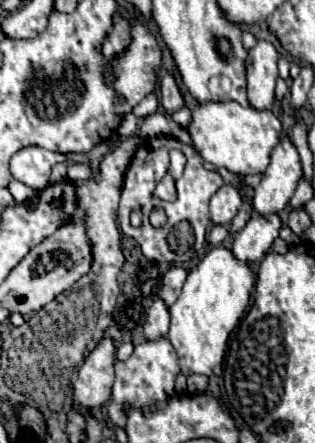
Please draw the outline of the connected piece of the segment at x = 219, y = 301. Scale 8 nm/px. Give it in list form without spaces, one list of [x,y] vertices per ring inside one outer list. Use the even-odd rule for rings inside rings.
[[[216,247],[206,253],[196,269],[188,273],[178,301],[170,307],[168,341],[178,353],[182,373],[188,375],[222,375],[222,361],[230,331],[238,325],[250,303],[254,277],[244,261],[238,261],[232,251]]]

